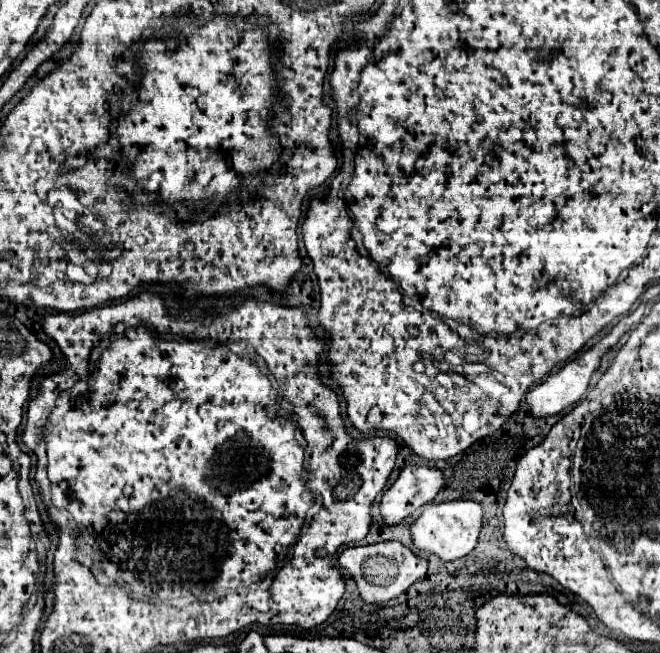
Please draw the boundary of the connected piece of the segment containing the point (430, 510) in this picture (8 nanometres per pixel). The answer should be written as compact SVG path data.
M454 499L454 501L446 501L446 503L428 503L422 509L416 523L412 525L412 529L410 529L412 539L414 539L414 547L420 553L434 553L442 561L460 559L476 547L478 535L480 535L480 529L482 529L482 517L484 517L482 503L472 501L472 499Z

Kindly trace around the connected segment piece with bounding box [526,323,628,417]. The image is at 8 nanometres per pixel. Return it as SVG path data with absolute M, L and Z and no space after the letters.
M618 323L612 327L612 331L598 341L598 345L594 345L592 349L588 349L586 353L582 353L580 357L568 361L558 373L550 375L544 383L540 383L538 387L534 387L528 395L526 395L526 401L528 401L528 407L530 407L530 413L534 417L548 417L548 415L558 415L560 411L564 411L566 407L570 407L572 403L576 403L588 389L588 383L592 379L592 373L600 367L600 361L602 357L618 343L618 339L628 331L628 325L626 323Z

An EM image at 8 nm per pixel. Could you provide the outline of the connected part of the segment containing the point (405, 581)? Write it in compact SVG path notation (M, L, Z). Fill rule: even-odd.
M382 541L374 545L358 545L348 547L338 557L340 567L344 567L358 583L360 595L366 603L384 603L400 593L404 593L414 581L426 577L426 563L428 559L422 555L416 555L408 547L404 547L400 541Z

